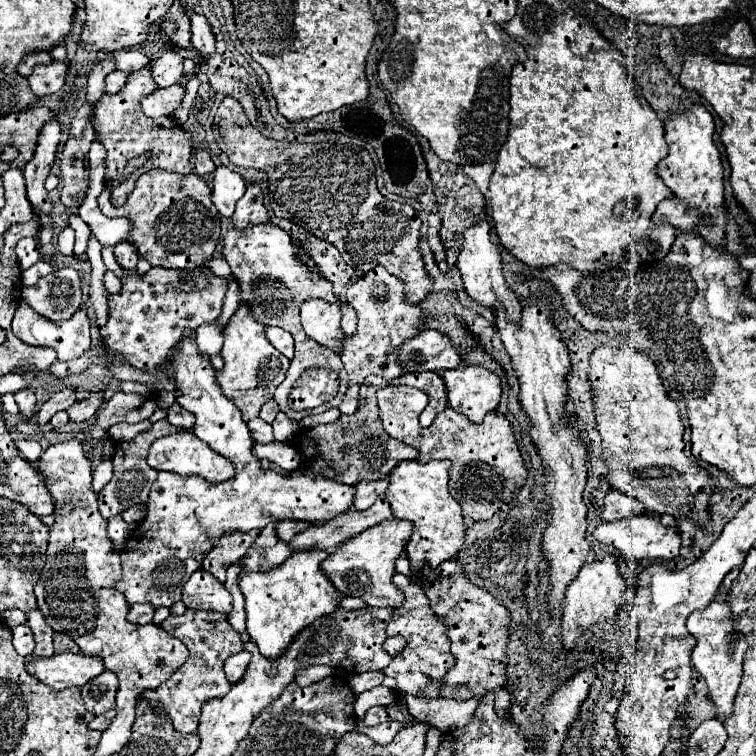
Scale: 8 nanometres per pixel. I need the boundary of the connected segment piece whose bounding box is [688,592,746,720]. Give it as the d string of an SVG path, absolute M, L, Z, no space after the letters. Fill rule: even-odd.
M718 592L716 600L704 608L704 610L696 610L688 616L688 630L696 636L698 644L692 652L692 662L696 666L696 670L700 672L700 676L706 678L708 690L710 690L710 698L714 700L716 712L718 712L718 720L724 720L730 712L732 712L732 702L742 678L742 656L746 652L746 640L742 636L732 634L732 620L730 620L730 604L726 602L728 592ZM736 642L736 650L734 656L730 656L730 644Z

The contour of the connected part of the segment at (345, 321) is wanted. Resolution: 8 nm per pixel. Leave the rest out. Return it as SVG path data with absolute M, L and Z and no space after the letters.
M340 302L340 307L342 310L342 322L341 322L341 327L346 330L346 332L349 332L350 334L353 334L356 331L356 326L357 326L357 316L356 316L356 311L350 304L346 302Z

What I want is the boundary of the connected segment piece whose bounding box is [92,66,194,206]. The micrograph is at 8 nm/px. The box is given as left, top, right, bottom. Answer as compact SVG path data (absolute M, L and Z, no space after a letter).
M150 66L132 72L128 76L128 84L124 86L122 92L110 96L104 94L98 104L94 106L94 114L92 114L92 124L98 132L100 142L104 144L104 148L108 150L106 156L106 180L118 180L126 162L134 156L140 156L144 152L152 154L152 160L148 160L142 168L138 168L124 184L116 184L112 190L112 204L114 206L124 206L124 200L128 200L128 196L132 194L132 188L136 184L136 180L140 178L140 174L160 168L160 170L170 170L176 174L190 174L192 172L192 138L190 132L176 124L172 118L160 118L160 120L150 120L146 116L142 116L140 112L140 98L146 96L148 92L154 92L156 84L150 76Z

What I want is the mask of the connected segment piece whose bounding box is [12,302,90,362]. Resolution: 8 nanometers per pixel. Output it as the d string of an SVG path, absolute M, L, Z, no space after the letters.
M20 302L18 310L14 314L14 328L12 330L14 330L14 334L22 342L28 342L30 346L48 346L48 348L54 348L58 352L58 360L60 362L74 360L74 358L82 356L90 348L90 320L88 320L84 310L78 310L66 322L52 322L52 320L44 320L44 316L36 314L32 308L28 308L28 304Z

